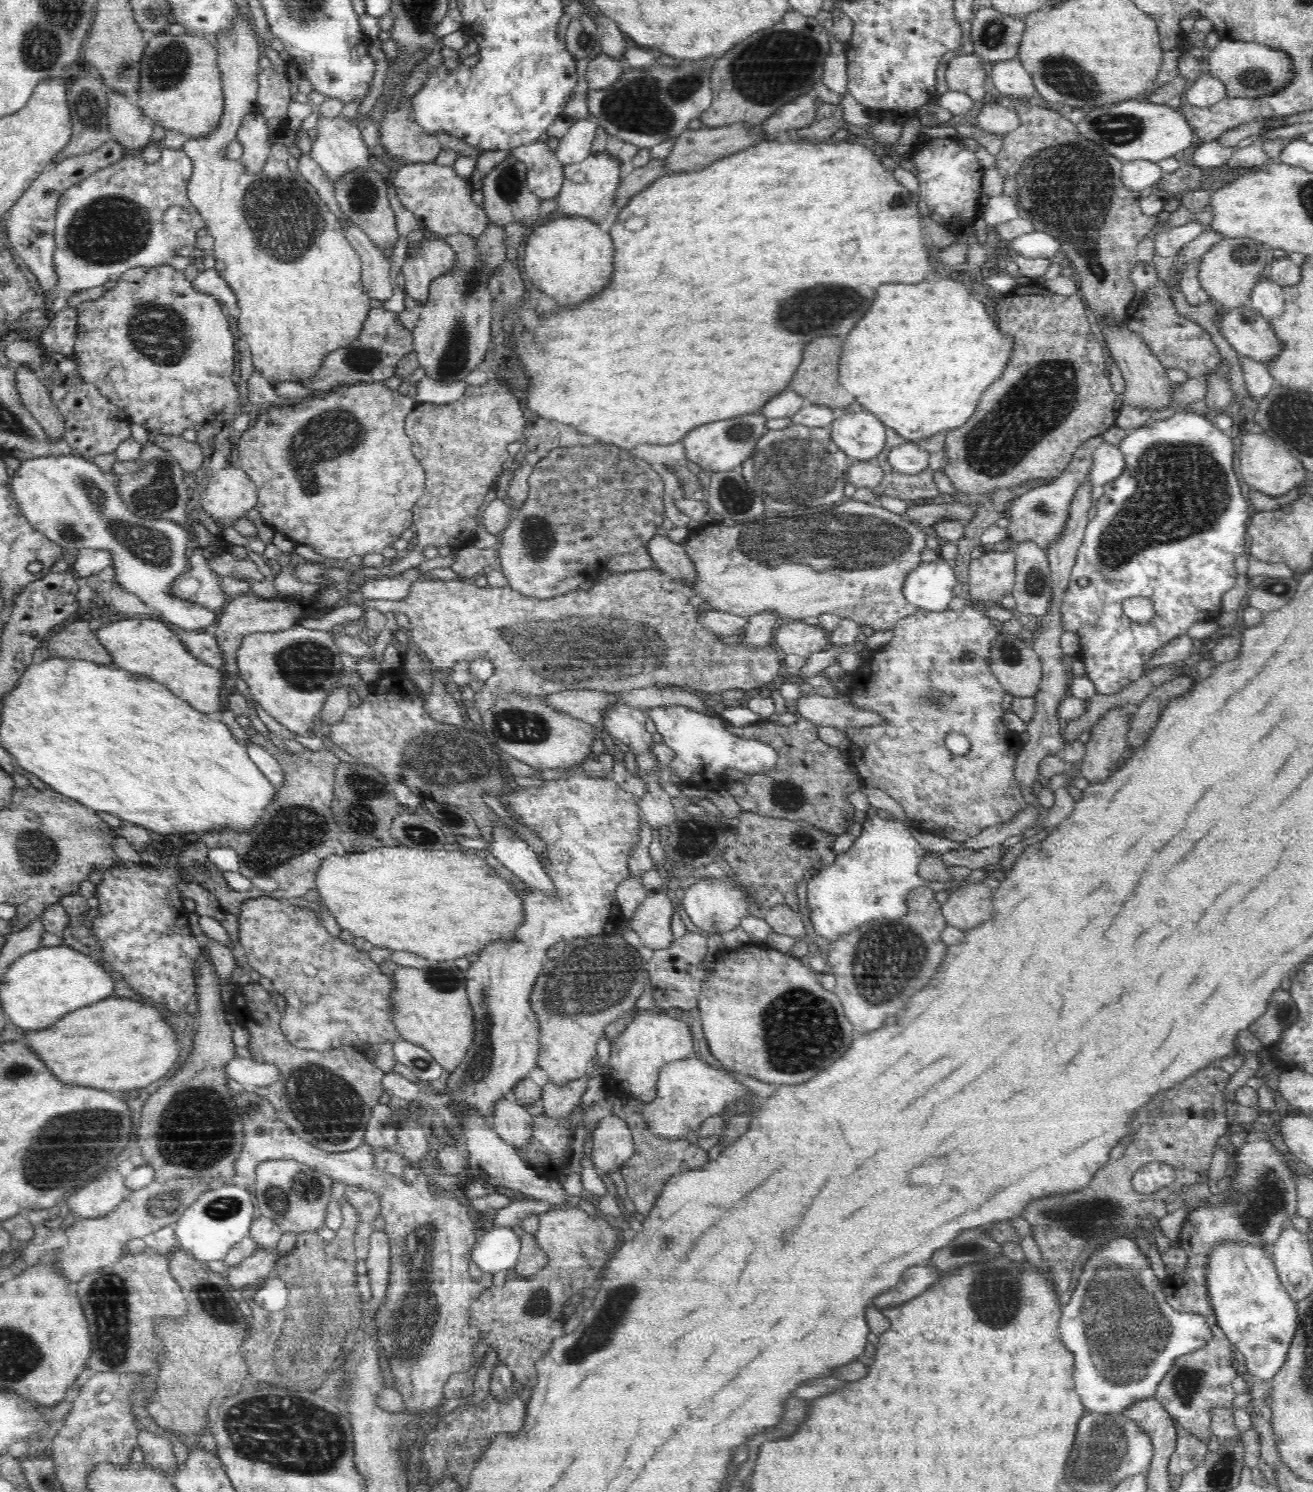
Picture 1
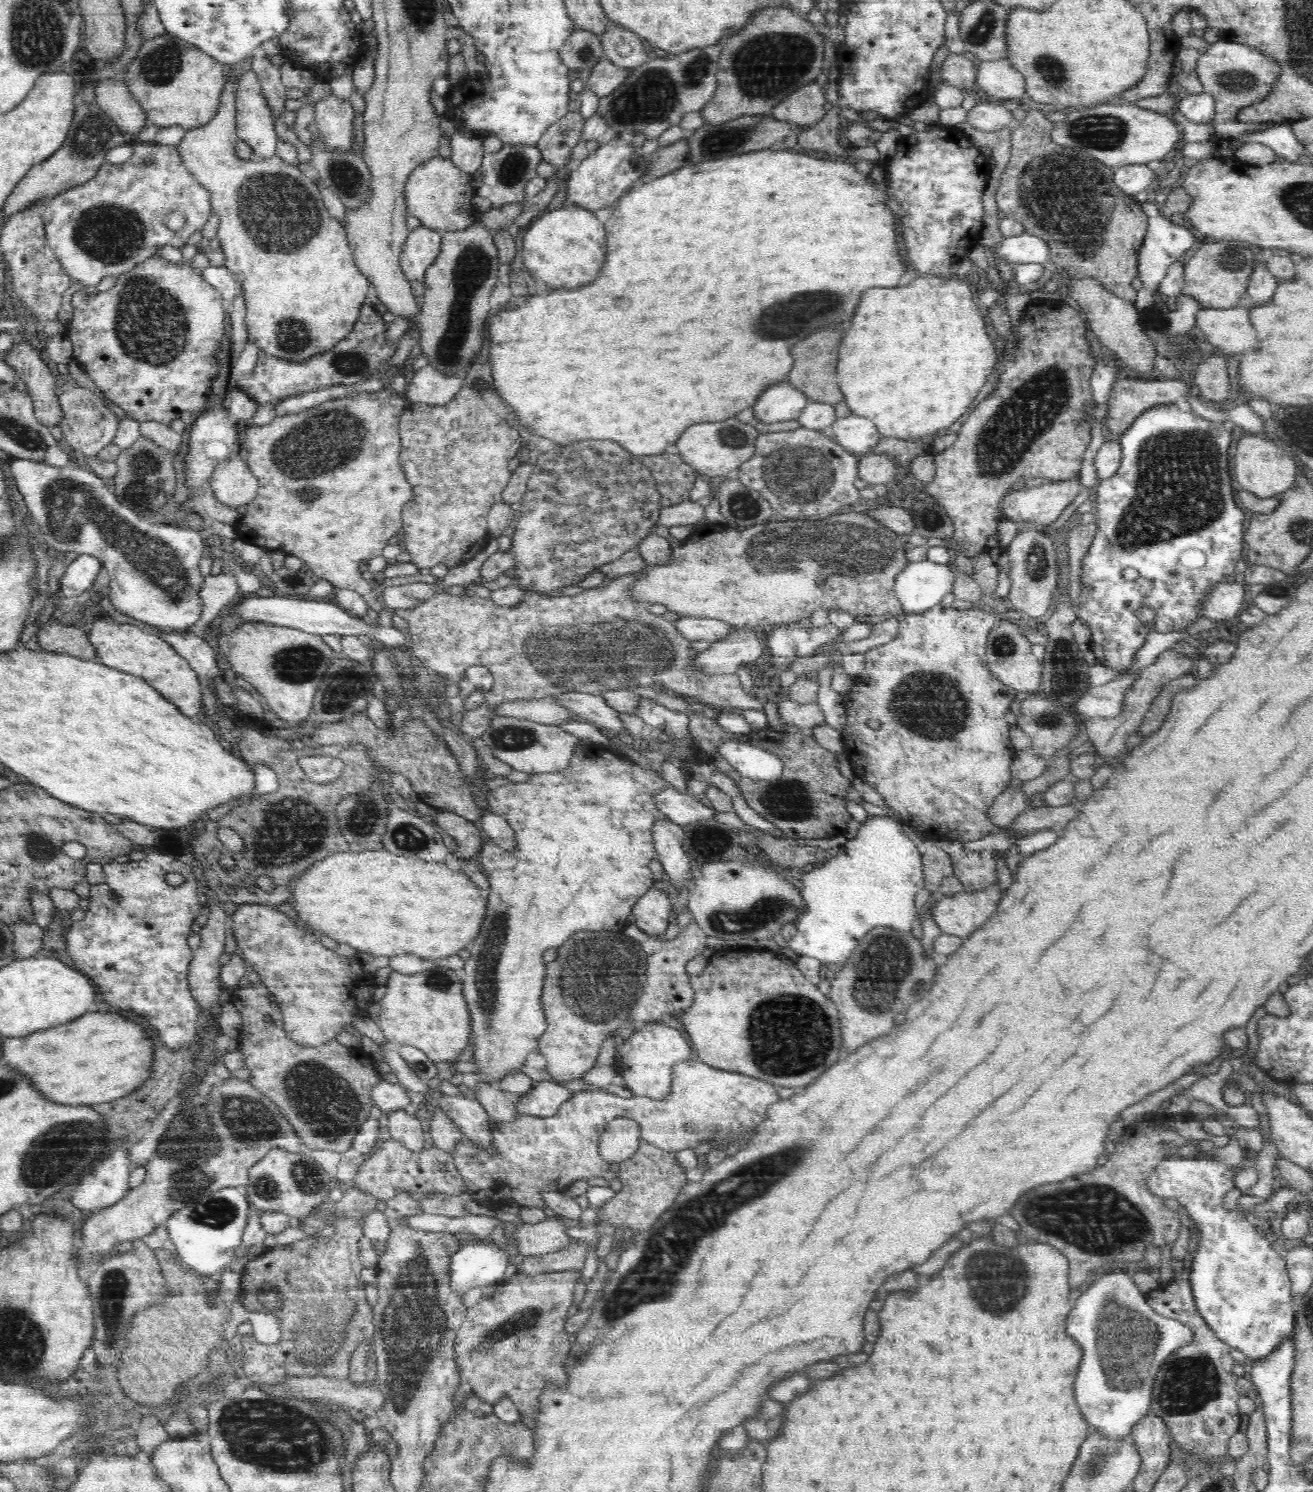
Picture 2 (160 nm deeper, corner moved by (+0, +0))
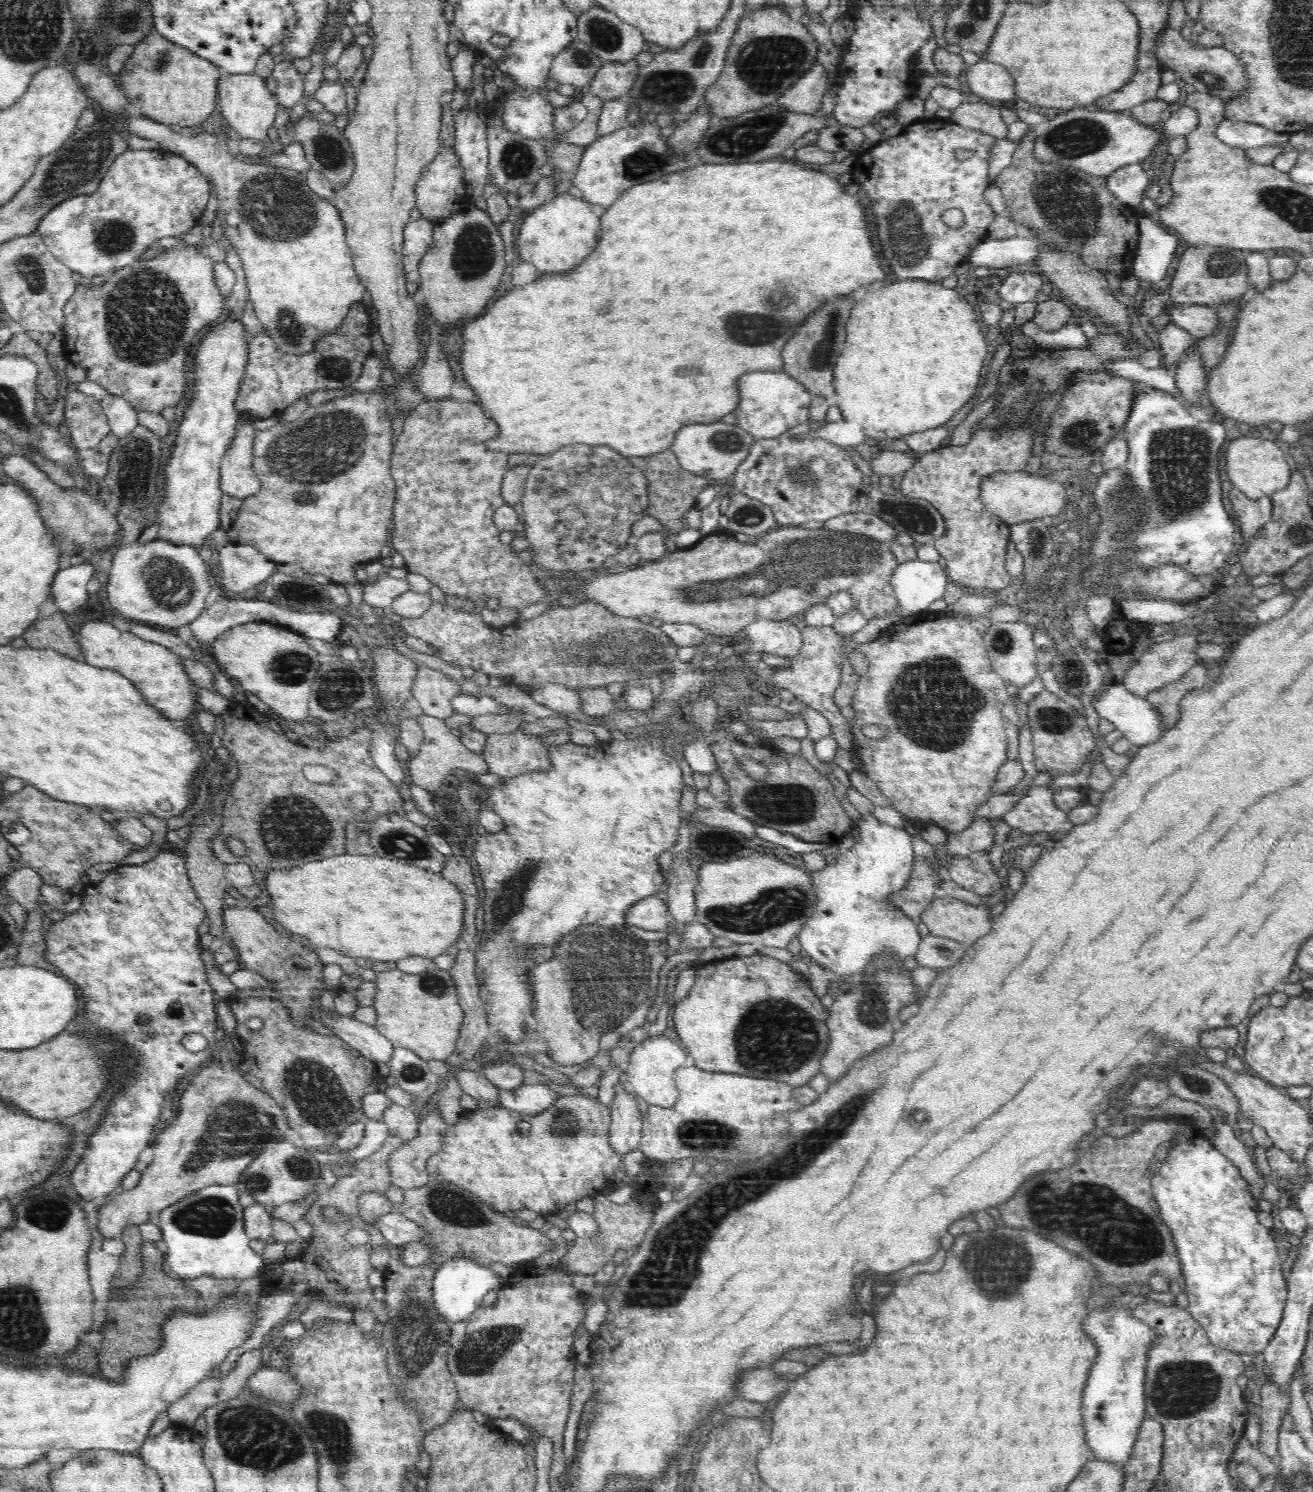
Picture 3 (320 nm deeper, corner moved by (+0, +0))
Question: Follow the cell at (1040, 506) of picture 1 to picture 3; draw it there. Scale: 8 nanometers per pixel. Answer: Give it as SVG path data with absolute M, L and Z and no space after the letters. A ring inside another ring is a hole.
M1025 470L1010 474L996 474L984 480L982 484L982 501L988 512L1003 520L1005 526L1020 524L1027 520L1043 519L1059 514L1067 504L1068 492L1065 483L1047 478L1042 472L1028 473Z

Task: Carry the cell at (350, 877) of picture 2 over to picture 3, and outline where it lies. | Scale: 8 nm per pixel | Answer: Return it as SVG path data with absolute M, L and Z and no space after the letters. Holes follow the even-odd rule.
M332 856L288 872L272 872L266 889L272 902L272 916L282 928L294 936L306 938L314 946L338 950L344 956L374 959L380 962L397 962L412 956L433 959L446 952L462 932L465 901L462 893L450 881L438 874L426 872L407 860L396 862L380 860L376 856Z

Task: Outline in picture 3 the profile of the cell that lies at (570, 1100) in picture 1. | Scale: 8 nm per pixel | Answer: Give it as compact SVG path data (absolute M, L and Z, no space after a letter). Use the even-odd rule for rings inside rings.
M522 1084L514 1090L499 1089L498 1102L500 1107L515 1110L519 1113L536 1115L546 1111L552 1103L562 1095L560 1089L554 1085Z

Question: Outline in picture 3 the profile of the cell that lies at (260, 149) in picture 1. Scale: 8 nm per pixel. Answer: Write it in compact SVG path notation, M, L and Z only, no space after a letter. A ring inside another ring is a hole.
M224 74L219 80L218 95L220 97L220 116L224 124L231 126L241 138L256 139L261 146L266 148L267 153L271 153L272 143L269 141L267 133L273 126L276 112L278 112L278 101L272 92L266 87L264 78L252 74Z

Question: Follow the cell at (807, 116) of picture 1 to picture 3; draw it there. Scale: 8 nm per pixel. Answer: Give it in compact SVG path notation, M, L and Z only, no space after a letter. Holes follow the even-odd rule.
M816 60L814 66L800 77L776 100L777 106L798 115L814 115L822 104L824 94L830 89L828 73Z

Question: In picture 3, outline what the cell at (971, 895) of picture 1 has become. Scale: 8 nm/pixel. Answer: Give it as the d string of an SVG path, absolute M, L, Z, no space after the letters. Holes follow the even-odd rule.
M950 895L934 900L922 913L923 922L932 935L971 945L991 928L990 900L983 904L966 904Z

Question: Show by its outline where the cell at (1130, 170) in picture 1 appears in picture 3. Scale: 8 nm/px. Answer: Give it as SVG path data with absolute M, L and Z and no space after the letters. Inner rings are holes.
M1141 163L1128 164L1117 168L1107 176L1107 187L1114 196L1130 205L1139 207L1148 186L1148 174Z

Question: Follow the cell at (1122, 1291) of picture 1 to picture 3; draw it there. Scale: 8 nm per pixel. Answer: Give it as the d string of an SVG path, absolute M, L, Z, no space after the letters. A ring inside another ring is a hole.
M1120 1304L1106 1312L1092 1312L1084 1322L1084 1330L1094 1338L1098 1348L1098 1358L1092 1366L1082 1396L1087 1443L1094 1459L1126 1463L1131 1457L1140 1425L1147 1416L1144 1396L1146 1366L1158 1340L1158 1333L1154 1325L1139 1320L1134 1312L1130 1314Z

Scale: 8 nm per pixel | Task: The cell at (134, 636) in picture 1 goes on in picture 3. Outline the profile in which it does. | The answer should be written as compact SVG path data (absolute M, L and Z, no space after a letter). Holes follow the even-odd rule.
M94 620L82 626L76 640L83 651L83 662L96 668L108 668L134 681L136 687L146 696L148 703L155 705L166 717L182 722L194 710L191 677L187 675L181 657L164 645L146 641L126 628L116 628L114 624Z

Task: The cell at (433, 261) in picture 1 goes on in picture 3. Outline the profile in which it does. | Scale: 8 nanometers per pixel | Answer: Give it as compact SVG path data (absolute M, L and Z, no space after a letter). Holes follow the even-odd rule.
M424 219L410 221L403 230L403 266L406 273L408 292L419 296L420 274L419 266L433 247L433 232L436 223Z

